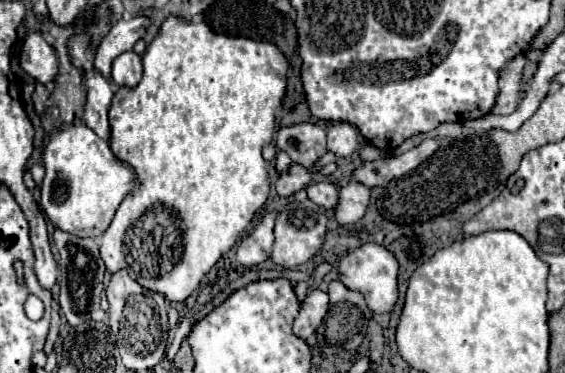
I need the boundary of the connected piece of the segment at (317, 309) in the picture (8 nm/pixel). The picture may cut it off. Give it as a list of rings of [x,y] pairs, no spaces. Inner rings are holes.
[[[319,288],[311,290],[301,304],[299,316],[295,318],[293,324],[293,332],[305,340],[309,340],[309,336],[315,336],[315,330],[321,326],[327,308],[329,308],[329,296]]]

